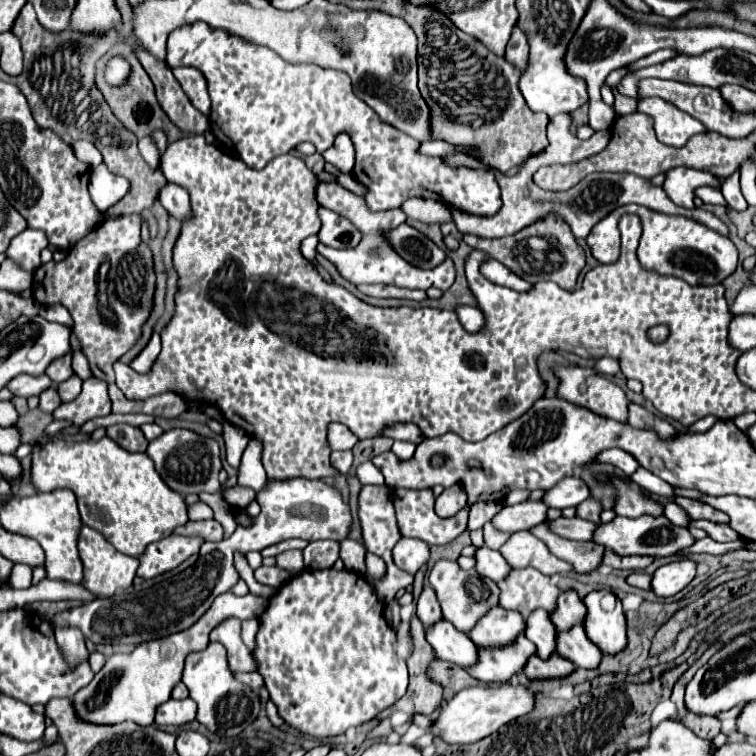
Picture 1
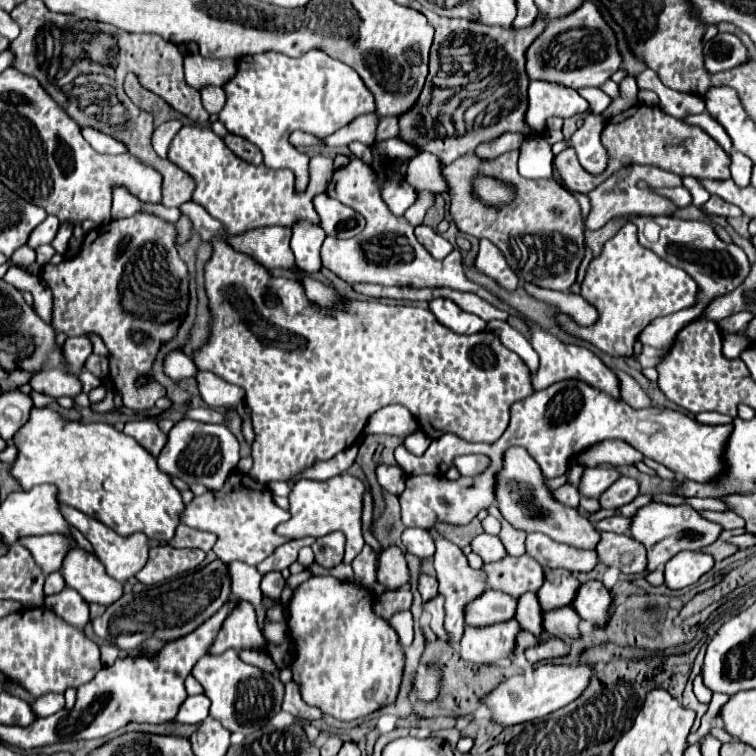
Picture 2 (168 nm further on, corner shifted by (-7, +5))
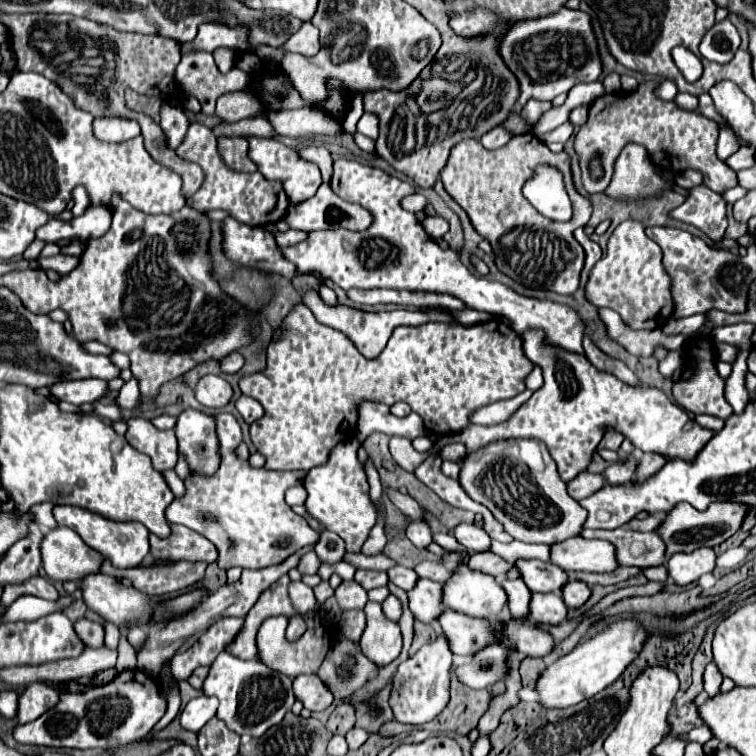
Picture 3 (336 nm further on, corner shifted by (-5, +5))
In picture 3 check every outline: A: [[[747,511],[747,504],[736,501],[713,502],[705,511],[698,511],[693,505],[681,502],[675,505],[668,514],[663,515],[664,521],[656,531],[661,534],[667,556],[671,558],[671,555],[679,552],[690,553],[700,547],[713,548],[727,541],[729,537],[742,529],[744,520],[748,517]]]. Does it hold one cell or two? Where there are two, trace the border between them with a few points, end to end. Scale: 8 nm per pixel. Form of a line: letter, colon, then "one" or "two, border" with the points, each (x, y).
A: one

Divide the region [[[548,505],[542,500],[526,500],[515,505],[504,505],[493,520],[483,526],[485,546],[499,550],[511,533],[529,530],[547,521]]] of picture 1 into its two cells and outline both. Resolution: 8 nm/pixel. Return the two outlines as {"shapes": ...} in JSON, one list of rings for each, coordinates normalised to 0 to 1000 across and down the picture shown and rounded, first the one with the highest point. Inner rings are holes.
{"shapes":[[[[696,661],[681,668],[667,668],[649,689],[664,704],[700,701],[724,689],[725,672],[717,661]]],[[[646,689],[640,693],[639,702],[642,722],[653,728],[660,728],[660,725],[673,714],[676,708],[676,704],[664,704],[664,701],[659,701],[651,689]]]]}

